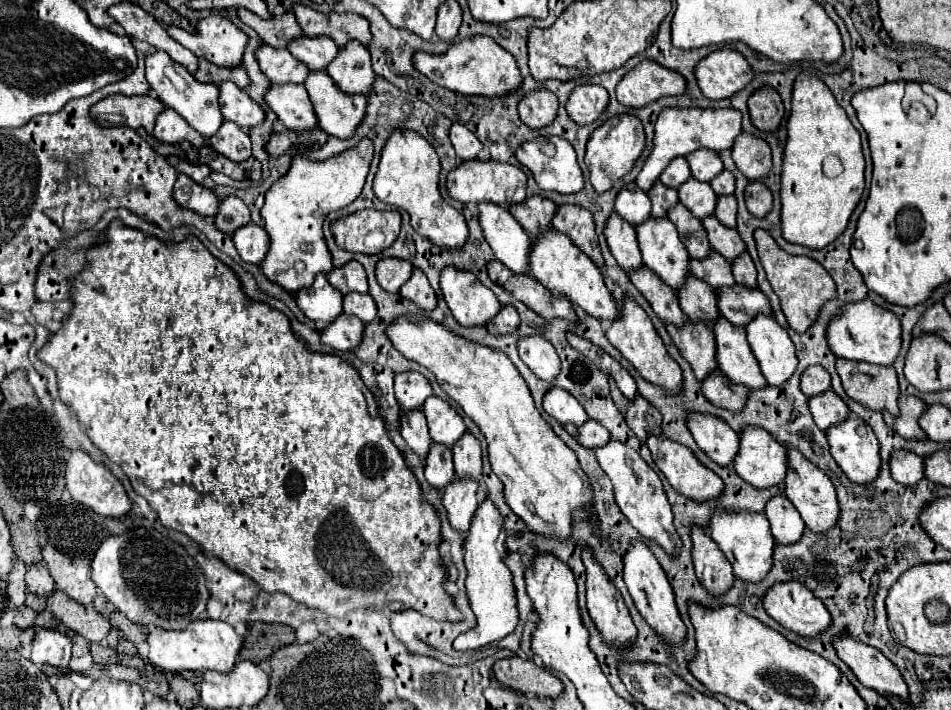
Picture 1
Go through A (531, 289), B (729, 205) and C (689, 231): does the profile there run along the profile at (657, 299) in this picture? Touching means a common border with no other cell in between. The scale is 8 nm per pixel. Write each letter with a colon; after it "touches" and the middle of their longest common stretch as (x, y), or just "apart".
A: apart
B: apart
C: apart

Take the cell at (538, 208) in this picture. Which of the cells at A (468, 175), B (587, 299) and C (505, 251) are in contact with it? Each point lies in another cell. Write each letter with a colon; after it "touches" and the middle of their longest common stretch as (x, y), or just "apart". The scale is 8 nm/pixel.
A: touches (519, 204)
B: touches (541, 233)
C: touches (520, 224)

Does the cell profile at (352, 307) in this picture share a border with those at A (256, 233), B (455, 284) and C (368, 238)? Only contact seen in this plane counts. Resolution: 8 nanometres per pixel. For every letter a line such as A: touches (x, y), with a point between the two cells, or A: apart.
A: apart
B: apart
C: apart

